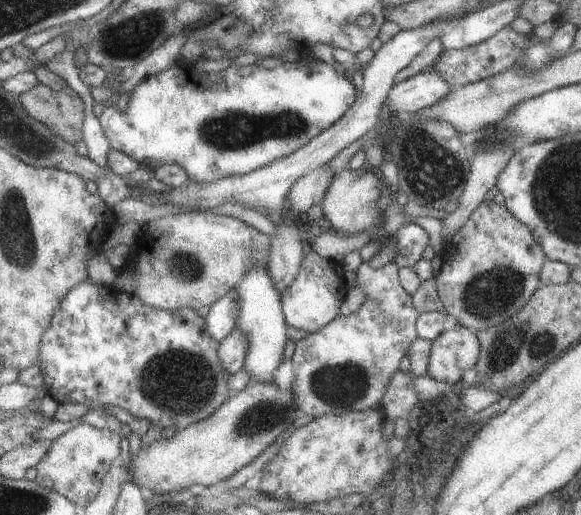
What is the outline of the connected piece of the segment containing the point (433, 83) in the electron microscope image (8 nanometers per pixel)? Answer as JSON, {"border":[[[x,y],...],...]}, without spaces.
{"border":[[[429,68],[395,84],[389,90],[385,102],[389,104],[391,114],[417,114],[429,106],[435,106],[449,94],[449,82]]]}

